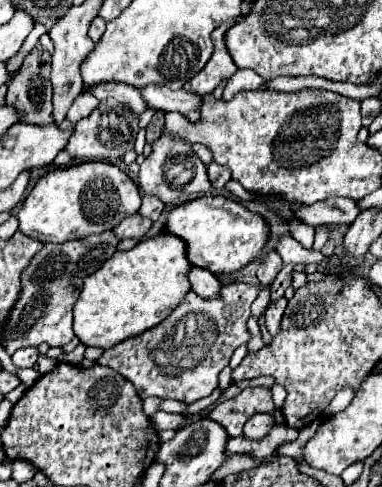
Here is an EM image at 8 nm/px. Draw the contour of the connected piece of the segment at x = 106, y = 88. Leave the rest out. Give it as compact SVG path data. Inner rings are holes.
M102 84L102 86L90 88L90 92L94 92L94 96L98 100L104 100L108 96L116 98L120 104L126 104L138 116L146 110L146 100L142 100L140 90L132 88L132 86L126 86L126 84Z

